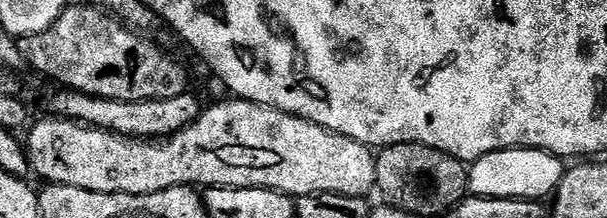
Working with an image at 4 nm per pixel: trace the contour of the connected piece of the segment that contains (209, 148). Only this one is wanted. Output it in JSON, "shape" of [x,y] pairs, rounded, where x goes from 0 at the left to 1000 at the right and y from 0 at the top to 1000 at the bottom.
{"shape":[[[376,454],[359,482],[333,495],[331,518],[301,601],[283,610],[280,628],[264,638],[241,638],[236,628],[204,628],[194,610],[185,610],[175,592],[155,592],[150,573],[137,573],[132,555],[117,555],[92,528],[81,528],[76,555],[56,569],[46,596],[48,656],[44,647],[44,706],[48,766],[56,798],[69,812],[69,835],[84,849],[115,849],[158,885],[201,885],[203,894],[255,894],[262,876],[275,876],[282,858],[310,849],[313,858],[369,858],[374,867],[451,867],[461,885],[473,885],[488,913],[499,894],[519,894],[526,876],[552,876],[552,894],[591,894],[598,908],[616,881],[621,844],[621,729],[616,688],[610,670],[591,656],[577,628],[558,619],[544,592],[526,583],[498,537],[488,537],[478,518],[468,518],[458,500],[448,500],[438,482],[428,482],[418,463],[399,463],[395,454]]]}

